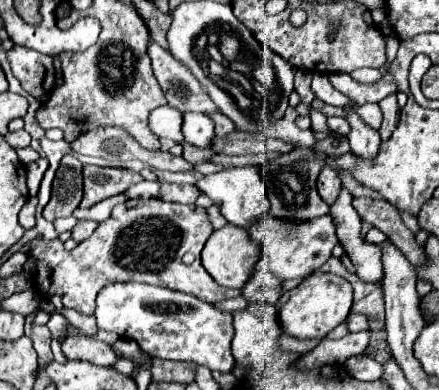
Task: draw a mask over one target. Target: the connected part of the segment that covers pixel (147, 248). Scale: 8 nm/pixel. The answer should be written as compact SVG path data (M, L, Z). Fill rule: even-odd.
M160 198L126 200L124 204L114 206L112 216L100 222L94 234L74 250L66 252L58 238L36 238L26 244L22 252L38 258L38 272L34 278L44 298L58 294L64 306L92 316L98 292L110 282L160 284L168 290L192 294L210 304L238 296L240 290L222 288L200 264L200 252L210 234L212 224L206 208L194 204L172 204ZM188 252L196 258L192 266L182 264L182 256Z

